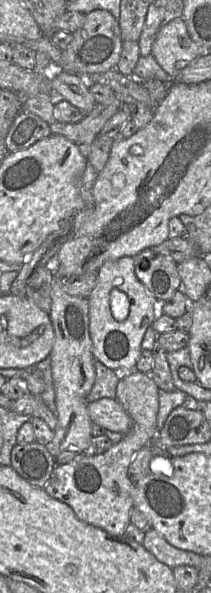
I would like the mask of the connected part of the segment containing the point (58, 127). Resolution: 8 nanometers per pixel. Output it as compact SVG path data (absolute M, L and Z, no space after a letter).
M115 98L108 104L97 104L78 123L54 122L50 125L51 135L61 135L77 146L90 144L98 135L106 122L114 116L124 103Z

